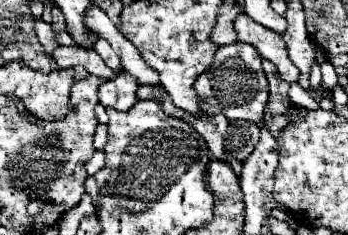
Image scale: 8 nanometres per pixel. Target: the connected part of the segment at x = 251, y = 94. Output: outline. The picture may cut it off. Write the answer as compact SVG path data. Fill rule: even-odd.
M238 41L232 45L218 47L214 67L210 67L206 73L202 73L194 83L194 89L200 97L202 111L212 111L212 113L220 111L228 121L244 119L244 121L260 123L266 101L268 101L268 81L260 67L260 61L262 61L260 53L246 43ZM228 95L232 95L236 99L230 101L232 97L228 97Z

